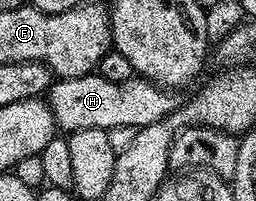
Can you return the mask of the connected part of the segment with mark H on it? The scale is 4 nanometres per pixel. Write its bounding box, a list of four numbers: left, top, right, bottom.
[47,72,181,134]

